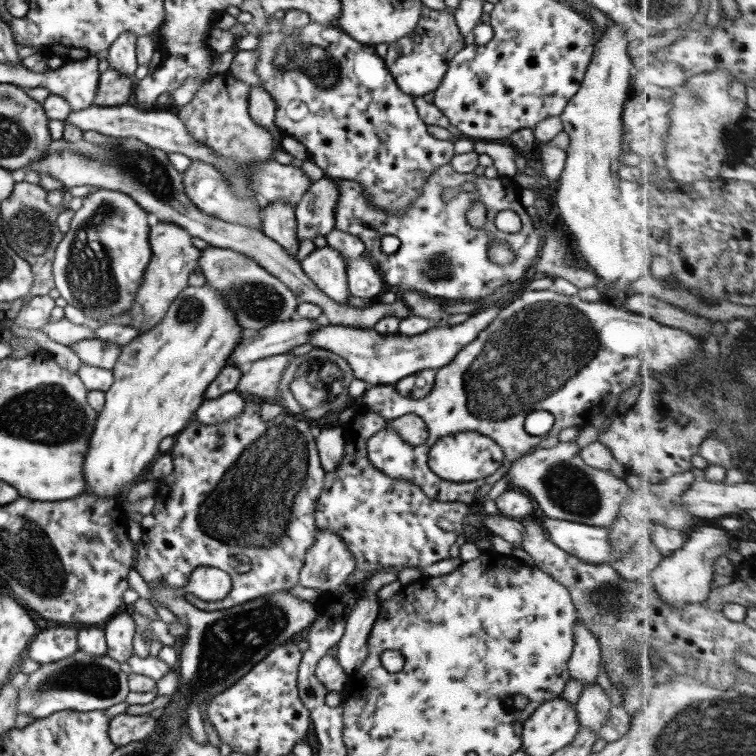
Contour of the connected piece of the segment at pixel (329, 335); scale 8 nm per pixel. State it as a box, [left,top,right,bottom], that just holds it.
[308,308,500,386]

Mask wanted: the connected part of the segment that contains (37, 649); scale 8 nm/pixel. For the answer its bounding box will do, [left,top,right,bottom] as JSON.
[24,627,79,666]

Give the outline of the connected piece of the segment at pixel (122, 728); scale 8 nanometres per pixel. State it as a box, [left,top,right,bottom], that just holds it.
[109,714,160,748]

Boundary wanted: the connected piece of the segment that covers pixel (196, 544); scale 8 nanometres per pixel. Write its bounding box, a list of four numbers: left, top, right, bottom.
[132,396,326,610]

